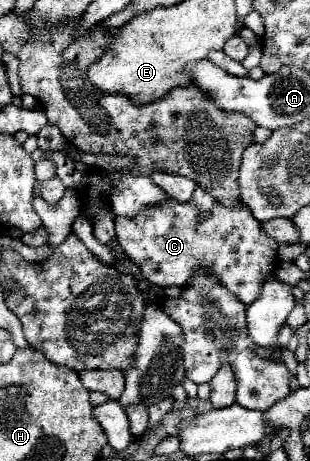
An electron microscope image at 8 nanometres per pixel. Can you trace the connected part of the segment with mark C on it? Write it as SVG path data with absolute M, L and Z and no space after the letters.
M167 199L159 205L141 209L133 219L115 217L115 231L121 249L135 265L139 265L143 277L157 287L185 287L187 281L191 281L197 273L209 273L229 293L237 295L245 305L251 305L251 301L255 301L267 277L279 265L277 257L279 243L263 231L263 225L253 217L253 213L247 209L247 205L243 205L241 199L237 199L235 205L231 207L213 205L213 209L205 213L201 213L199 207L195 207L191 201L179 203L175 199Z

